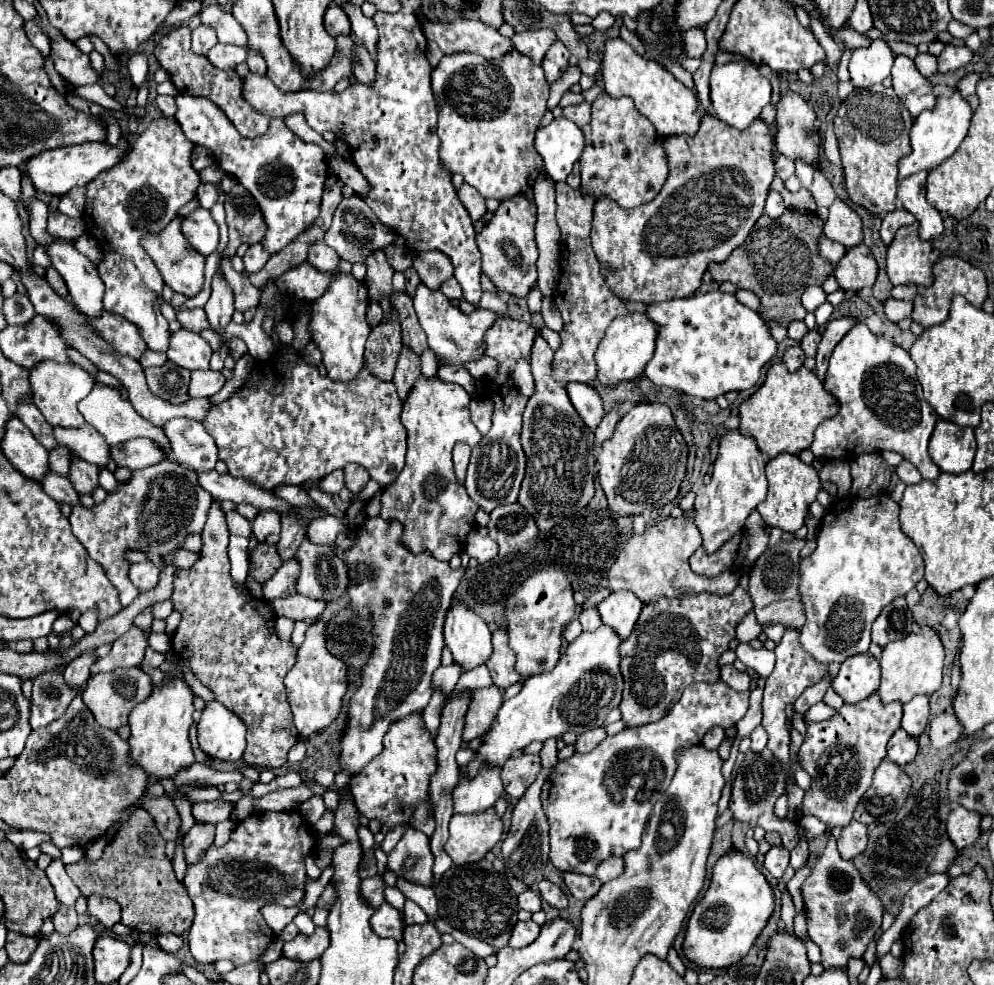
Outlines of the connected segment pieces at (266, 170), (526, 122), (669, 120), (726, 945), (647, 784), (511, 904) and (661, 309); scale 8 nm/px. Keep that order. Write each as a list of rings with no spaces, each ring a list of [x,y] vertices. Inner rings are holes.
[[[180,94],[176,96],[176,104],[176,120],[186,138],[212,150],[220,168],[232,174],[256,198],[266,222],[266,236],[260,244],[268,254],[284,250],[304,230],[308,230],[308,226],[312,226],[320,214],[324,182],[328,178],[328,160],[320,146],[300,140],[280,120],[270,120],[270,128],[264,136],[248,140],[238,134],[226,114],[208,98]]]
[[[516,50],[498,60],[486,60],[472,52],[450,54],[444,56],[438,68],[432,70],[432,90],[440,100],[438,136],[442,142],[440,158],[444,168],[452,174],[462,174],[464,182],[474,186],[484,198],[496,198],[502,202],[532,190],[536,178],[544,174],[544,160],[540,154],[536,154],[534,148],[534,134],[546,112],[546,100],[550,92],[542,66],[536,66],[528,56]]]
[[[610,38],[604,46],[604,58],[602,58],[602,80],[604,90],[612,98],[630,96],[634,100],[634,106],[644,114],[656,128],[656,132],[666,136],[678,136],[678,134],[696,134],[700,118],[698,118],[698,102],[694,94],[678,82],[664,66],[660,66],[656,60],[644,58],[632,50],[622,38]]]
[[[738,850],[724,854],[712,870],[710,886],[696,904],[684,940],[684,954],[702,968],[726,968],[740,962],[774,912],[774,892],[754,860]]]
[[[698,682],[698,684],[692,684],[692,686],[688,686],[688,688],[684,690],[682,698],[672,706],[672,710],[668,710],[668,714],[666,714],[662,720],[652,722],[652,724],[646,724],[646,726],[638,726],[638,728],[624,728],[622,732],[618,732],[618,734],[614,734],[614,736],[606,736],[592,752],[588,752],[588,754],[574,754],[574,756],[566,758],[566,760],[560,760],[560,762],[556,764],[556,770],[548,776],[548,780],[546,780],[544,786],[542,786],[542,806],[544,806],[544,814],[546,814],[546,818],[548,818],[548,824],[550,824],[550,860],[552,860],[552,864],[554,864],[558,870],[562,870],[562,872],[580,872],[580,874],[592,876],[592,874],[596,872],[596,866],[598,866],[602,860],[606,860],[606,858],[610,858],[610,856],[624,856],[628,850],[634,850],[636,846],[640,846],[640,836],[642,836],[642,830],[644,830],[644,826],[646,826],[646,822],[648,822],[648,816],[650,816],[654,804],[664,796],[664,792],[666,792],[666,788],[670,786],[670,780],[672,780],[672,776],[674,776],[674,772],[676,772],[676,760],[674,760],[676,750],[688,748],[688,746],[694,746],[694,744],[700,744],[702,738],[704,738],[704,734],[708,732],[708,728],[712,728],[712,726],[716,726],[716,724],[722,726],[722,728],[726,728],[726,730],[732,728],[732,726],[736,726],[738,720],[742,720],[746,712],[748,712],[748,692],[736,692],[736,690],[732,690],[730,686],[726,686],[724,682],[716,682],[716,684]]]
[[[484,858],[474,864],[452,866],[434,888],[438,898],[438,916],[452,928],[492,944],[496,950],[508,944],[512,926],[518,922],[518,896],[510,888],[508,878],[492,868],[492,860]]]
[[[720,290],[694,294],[690,298],[676,298],[646,308],[648,318],[652,318],[660,330],[656,340],[654,358],[646,364],[644,374],[658,386],[668,386],[678,392],[690,392],[692,396],[704,400],[716,400],[724,392],[748,390],[760,380],[760,370],[778,352],[778,342],[772,338],[768,324],[758,312],[740,304],[734,294],[724,294]]]

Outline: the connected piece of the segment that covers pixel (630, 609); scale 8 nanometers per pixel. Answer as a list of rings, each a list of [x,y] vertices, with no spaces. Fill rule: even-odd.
[[[628,590],[612,592],[606,600],[598,604],[598,612],[602,622],[612,626],[620,638],[628,638],[636,626],[636,618],[640,618],[640,610],[644,604]]]

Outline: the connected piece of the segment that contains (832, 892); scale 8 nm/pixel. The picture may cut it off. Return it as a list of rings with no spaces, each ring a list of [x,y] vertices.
[[[828,828],[826,834],[828,844],[824,848],[822,858],[818,860],[818,864],[812,868],[812,874],[802,884],[804,902],[810,910],[808,934],[822,950],[824,968],[846,966],[850,956],[862,958],[868,942],[880,930],[882,912],[884,912],[882,902],[860,878],[854,864],[842,860],[836,838],[830,834],[830,830],[832,828]]]

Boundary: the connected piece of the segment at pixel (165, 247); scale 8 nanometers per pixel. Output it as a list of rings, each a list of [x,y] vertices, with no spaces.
[[[176,216],[158,236],[146,236],[142,246],[150,254],[150,258],[154,260],[154,264],[160,270],[164,282],[174,292],[180,292],[180,294],[186,294],[186,296],[196,296],[202,290],[202,284],[204,284],[204,260],[206,258],[200,252],[196,252],[190,246],[190,242],[184,238],[182,220],[184,220],[182,216]]]

